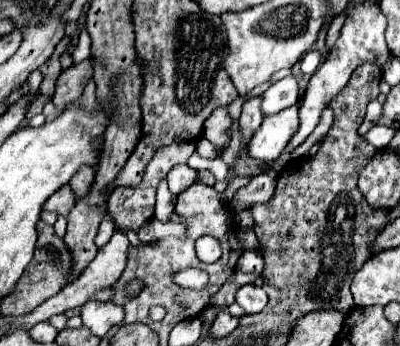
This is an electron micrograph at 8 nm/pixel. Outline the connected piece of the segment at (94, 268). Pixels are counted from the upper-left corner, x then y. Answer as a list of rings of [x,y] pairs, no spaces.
[[[115,231],[114,233],[114,236],[110,238],[110,242],[98,250],[98,254],[96,254],[96,258],[92,260],[92,264],[80,274],[80,278],[78,278],[76,282],[68,284],[60,294],[56,294],[54,298],[46,300],[44,304],[40,304],[40,308],[36,308],[36,312],[30,312],[30,314],[26,314],[26,316],[16,318],[16,324],[24,324],[24,326],[32,328],[36,322],[48,320],[48,318],[54,316],[54,314],[62,314],[62,312],[66,312],[68,308],[82,306],[82,304],[86,304],[96,292],[100,292],[100,290],[104,290],[104,288],[112,288],[112,284],[116,284],[118,276],[122,274],[126,267],[127,253],[130,246],[127,236],[123,234],[124,232]]]

